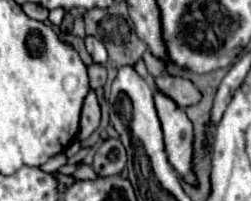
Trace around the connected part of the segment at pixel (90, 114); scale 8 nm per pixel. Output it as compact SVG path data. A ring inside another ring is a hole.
M90 90L84 98L84 106L82 106L82 116L80 116L80 130L78 130L78 138L86 140L100 124L100 106L96 100L94 90Z

